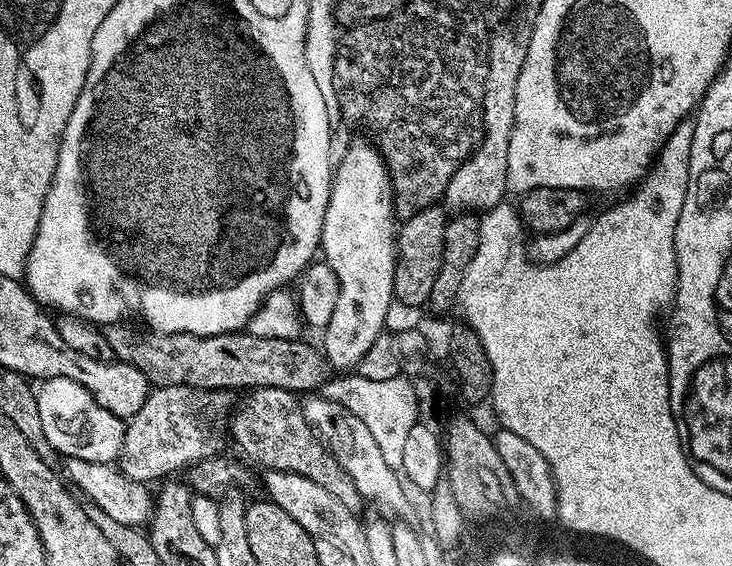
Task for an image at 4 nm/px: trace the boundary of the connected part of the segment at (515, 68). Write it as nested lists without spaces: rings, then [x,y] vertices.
[[[508,28],[502,29],[501,32],[494,33],[489,40],[487,37],[486,46],[487,42],[488,60],[486,56],[484,97],[480,99],[480,110],[482,113],[482,135],[480,137],[480,142],[477,144],[471,156],[467,156],[462,162],[462,166],[458,166],[458,170],[454,170],[450,182],[444,187],[442,197],[443,203],[456,214],[483,214],[500,201],[503,201],[506,196],[504,192],[507,193],[509,191],[508,179],[506,178],[506,150],[508,149],[508,142],[510,140],[510,134],[512,133],[512,111],[514,110],[514,98],[516,97],[516,79],[524,65],[526,48],[523,43],[519,44],[519,42],[516,41],[515,34]]]

